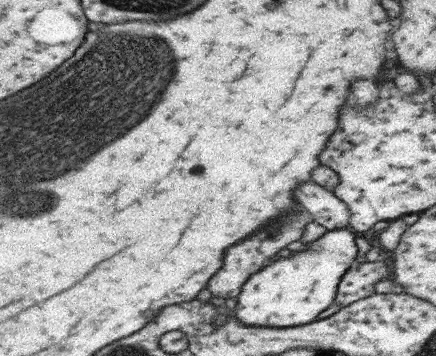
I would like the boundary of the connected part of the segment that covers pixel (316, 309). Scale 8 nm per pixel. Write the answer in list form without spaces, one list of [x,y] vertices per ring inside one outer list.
[[[335,228],[325,231],[323,236],[314,242],[305,244],[303,251],[295,251],[291,257],[275,258],[257,272],[254,272],[242,284],[239,294],[235,297],[235,307],[232,309],[241,324],[247,326],[269,326],[287,328],[304,325],[315,321],[317,315],[328,308],[335,298],[337,285],[347,268],[353,264],[357,248],[356,233],[350,228]]]

